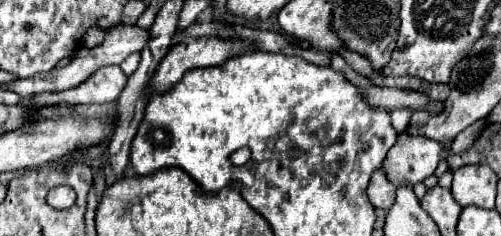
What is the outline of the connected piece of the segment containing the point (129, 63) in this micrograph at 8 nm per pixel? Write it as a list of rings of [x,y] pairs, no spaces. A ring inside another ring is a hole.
[[[133,53],[123,61],[123,64],[121,64],[121,70],[123,70],[127,76],[131,76],[131,74],[137,70],[140,61],[140,53]]]

